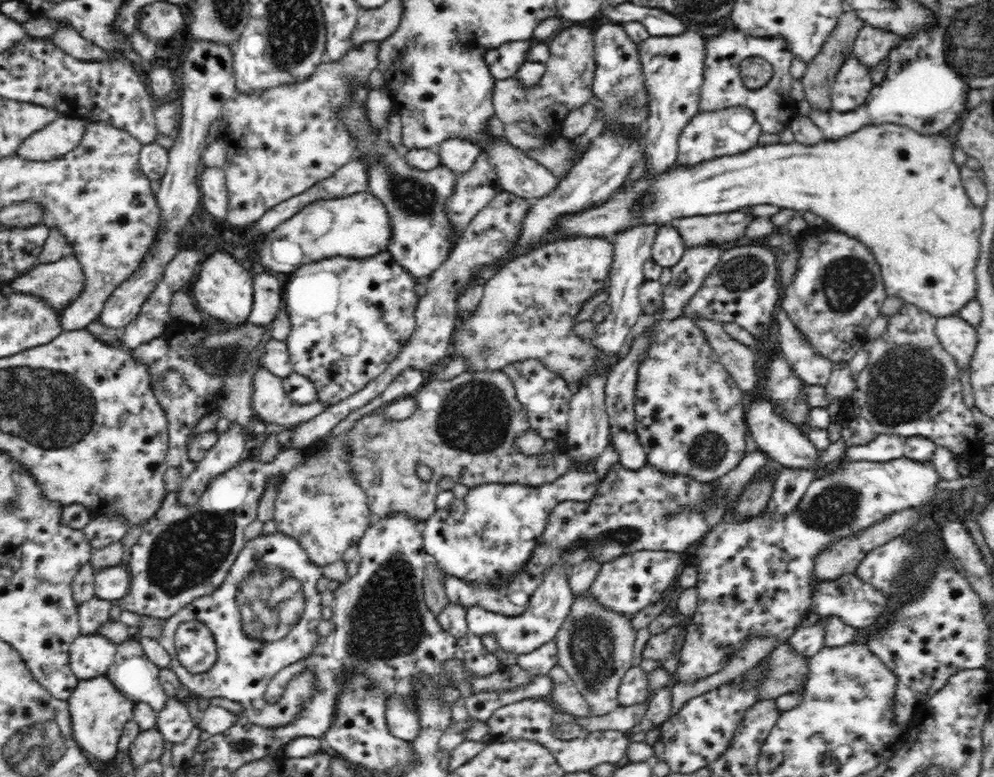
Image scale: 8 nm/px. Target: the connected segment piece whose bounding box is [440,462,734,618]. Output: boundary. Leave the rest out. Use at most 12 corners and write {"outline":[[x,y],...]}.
{"outline":[[612,464],[558,502],[524,571],[442,572],[450,605],[522,615],[554,565],[689,553],[734,506],[715,483]]}

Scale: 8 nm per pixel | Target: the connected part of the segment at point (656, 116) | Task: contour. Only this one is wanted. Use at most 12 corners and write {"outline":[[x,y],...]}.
{"outline":[[705,40],[637,44],[648,176],[677,164],[698,113]]}

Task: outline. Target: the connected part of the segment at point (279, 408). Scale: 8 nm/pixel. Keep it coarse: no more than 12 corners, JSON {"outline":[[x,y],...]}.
{"outline":[[263,366],[253,378],[252,409],[264,423],[300,425],[325,406],[295,404],[282,379]]}

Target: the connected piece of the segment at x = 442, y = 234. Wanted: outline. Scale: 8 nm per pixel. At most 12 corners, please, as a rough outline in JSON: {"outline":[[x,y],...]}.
{"outline":[[366,90],[340,112],[368,191],[391,222],[389,252],[417,282],[454,238],[457,178],[422,172],[370,130]]}

